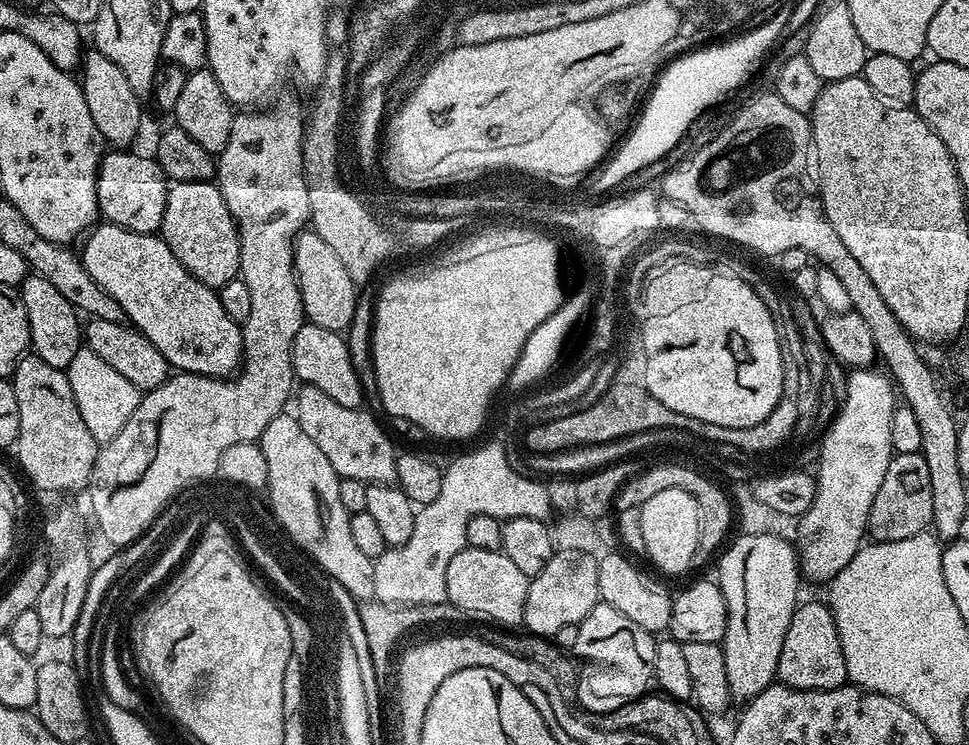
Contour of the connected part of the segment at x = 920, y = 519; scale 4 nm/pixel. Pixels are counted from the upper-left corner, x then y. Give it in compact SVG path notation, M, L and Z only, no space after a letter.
M920 452L895 453L886 466L886 478L878 486L874 506L870 506L867 535L873 541L898 542L902 538L914 538L914 534L929 531L932 524L932 487L930 469Z

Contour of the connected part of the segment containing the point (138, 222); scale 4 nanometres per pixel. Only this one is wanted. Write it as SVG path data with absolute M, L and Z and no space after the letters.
M108 150L100 159L96 175L100 216L109 224L117 224L138 234L156 234L162 226L162 214L166 214L170 181L155 158L139 156L132 151L136 150Z

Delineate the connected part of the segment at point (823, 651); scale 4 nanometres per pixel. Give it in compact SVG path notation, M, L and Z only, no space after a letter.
M808 600L805 604L804 601L797 603L796 612L790 618L790 630L786 630L786 638L782 642L782 654L778 654L776 680L798 690L834 690L849 683L846 658L842 654L842 642L838 638L838 626L827 603L820 601L819 604L816 600Z

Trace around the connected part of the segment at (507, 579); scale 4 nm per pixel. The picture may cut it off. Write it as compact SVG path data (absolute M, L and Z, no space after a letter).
M464 548L446 566L447 603L461 608L469 617L481 616L496 626L517 626L524 623L529 576L522 574L504 552Z

